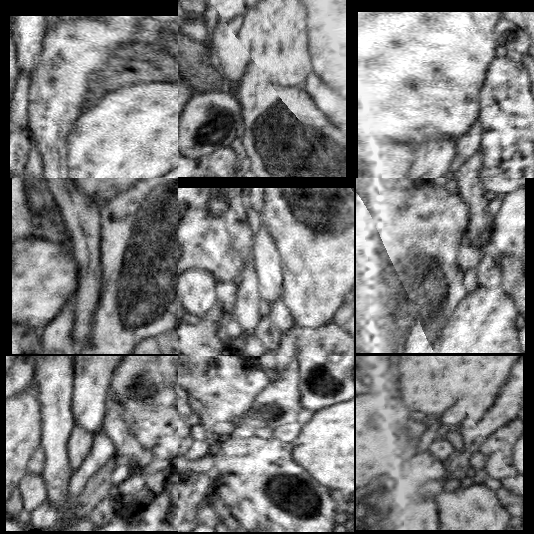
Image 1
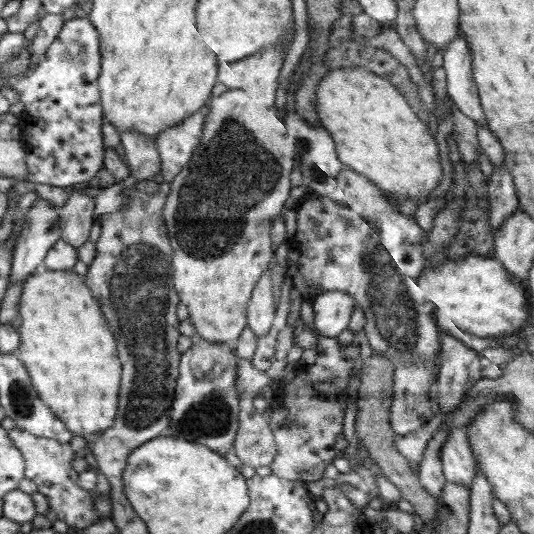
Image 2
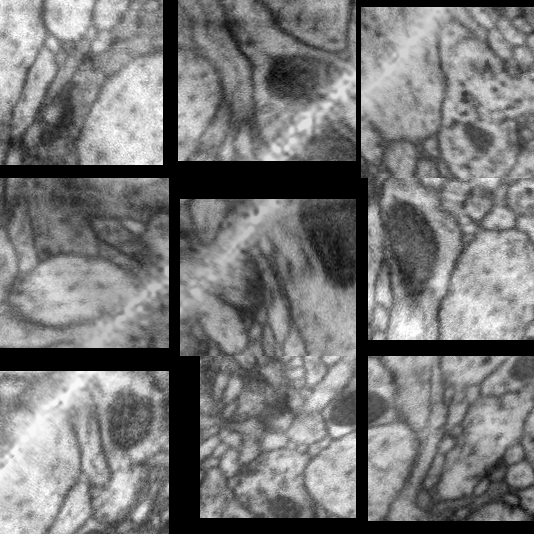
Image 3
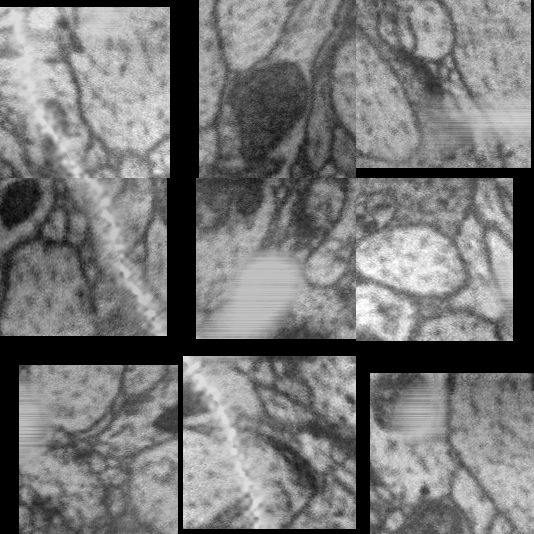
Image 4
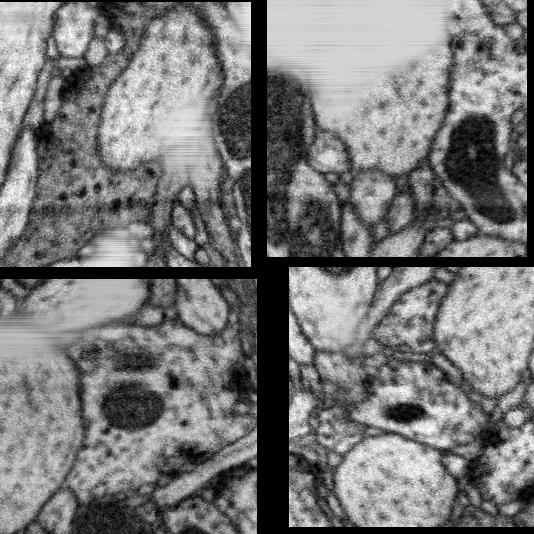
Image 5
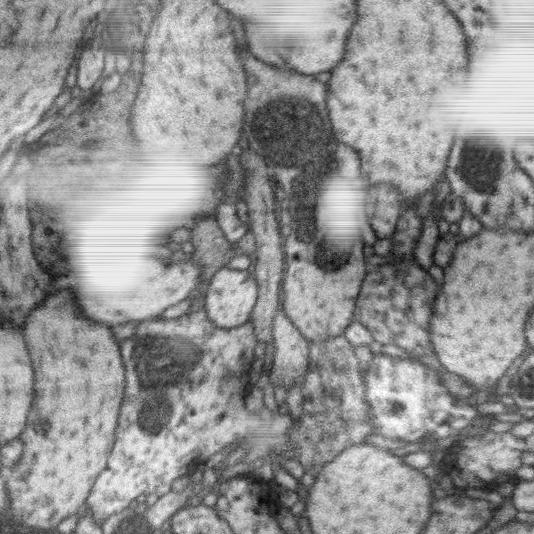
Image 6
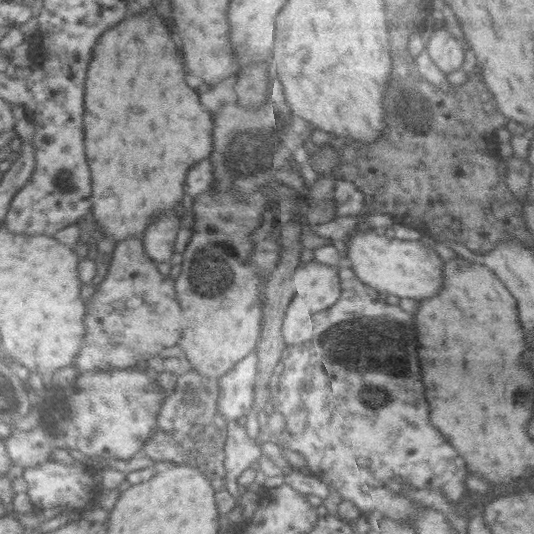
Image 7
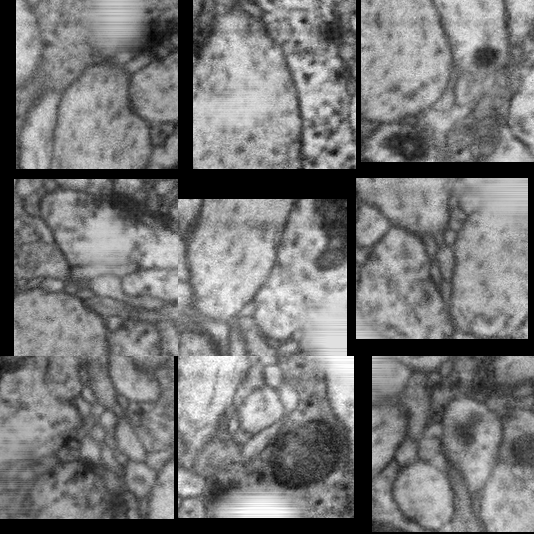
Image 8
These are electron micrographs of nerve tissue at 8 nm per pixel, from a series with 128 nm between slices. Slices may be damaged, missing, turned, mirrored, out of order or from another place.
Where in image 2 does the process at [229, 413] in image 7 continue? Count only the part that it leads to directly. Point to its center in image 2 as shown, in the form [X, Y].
[262, 311]

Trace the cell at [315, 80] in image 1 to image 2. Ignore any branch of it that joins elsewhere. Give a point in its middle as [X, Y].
[177, 145]

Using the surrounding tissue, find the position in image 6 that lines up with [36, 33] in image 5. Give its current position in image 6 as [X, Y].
[62, 60]

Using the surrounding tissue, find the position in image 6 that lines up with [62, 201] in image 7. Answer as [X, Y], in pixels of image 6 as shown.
[483, 182]

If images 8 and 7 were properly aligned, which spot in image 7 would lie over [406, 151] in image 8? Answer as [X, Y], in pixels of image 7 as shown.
[326, 160]

